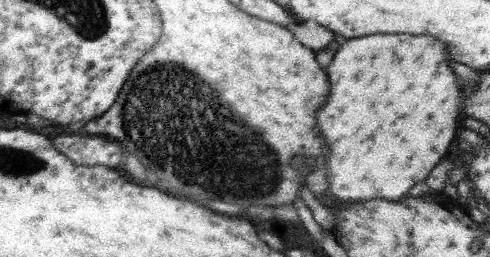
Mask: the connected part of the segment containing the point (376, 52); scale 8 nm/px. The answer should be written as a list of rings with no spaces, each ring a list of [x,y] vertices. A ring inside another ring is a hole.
[[[372,34],[348,38],[336,51],[330,67],[330,97],[318,111],[318,127],[328,141],[328,179],[330,193],[342,205],[369,199],[398,201],[408,189],[424,181],[428,173],[448,153],[461,125],[459,81],[448,66],[450,55],[444,42],[429,35]]]

